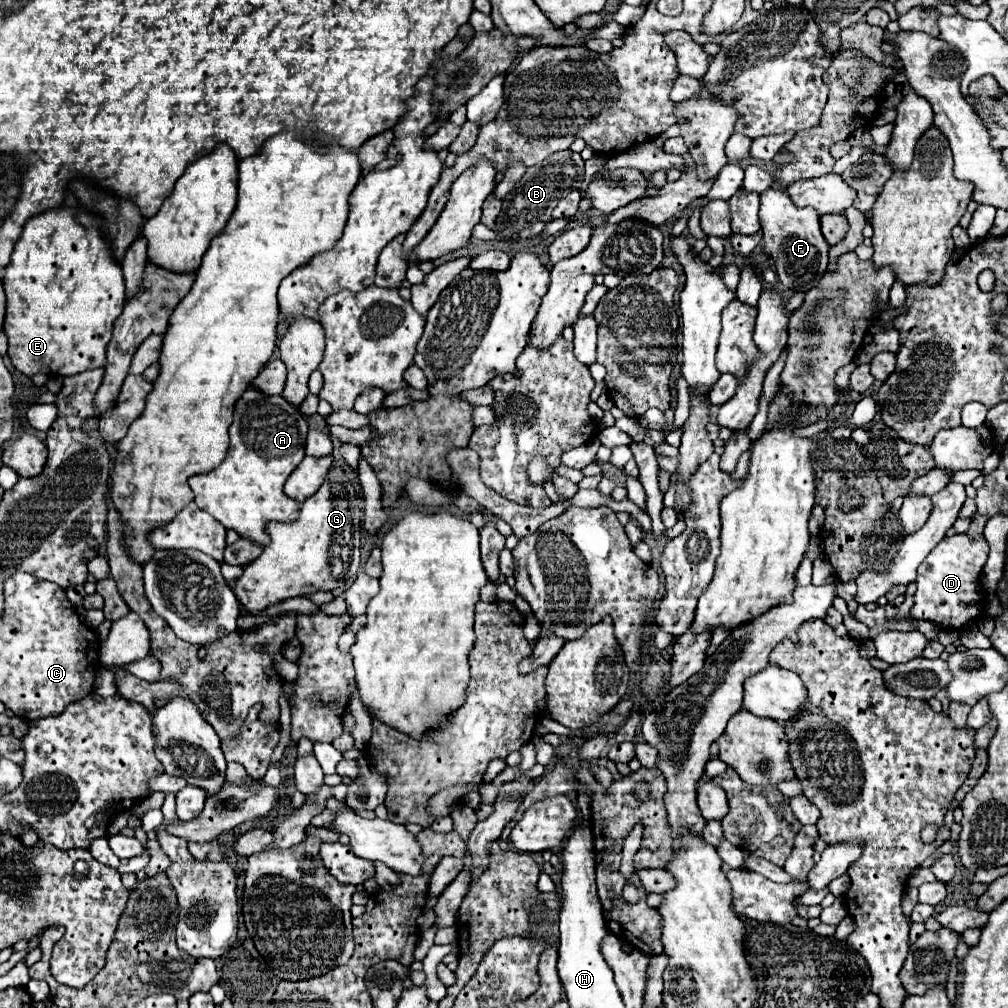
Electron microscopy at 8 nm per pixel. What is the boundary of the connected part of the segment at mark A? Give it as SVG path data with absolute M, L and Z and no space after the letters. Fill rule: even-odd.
M249 386L235 402L229 436L231 444L225 460L207 474L191 476L189 486L201 510L239 536L265 546L269 544L269 534L265 532L269 520L291 522L297 518L299 504L283 494L283 484L305 458L307 420L283 396L267 396L259 388Z

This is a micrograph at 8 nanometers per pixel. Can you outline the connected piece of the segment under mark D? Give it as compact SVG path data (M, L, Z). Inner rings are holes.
M967 534L945 536L931 554L919 566L919 576L915 580L915 604L911 616L919 620L937 622L943 628L961 628L985 616L983 612L983 594L979 590L979 576L985 566L989 546L983 536L971 540Z

